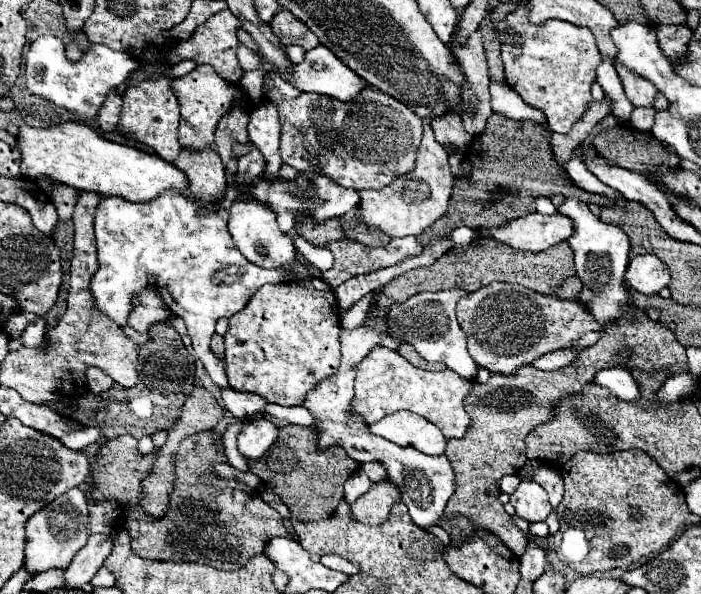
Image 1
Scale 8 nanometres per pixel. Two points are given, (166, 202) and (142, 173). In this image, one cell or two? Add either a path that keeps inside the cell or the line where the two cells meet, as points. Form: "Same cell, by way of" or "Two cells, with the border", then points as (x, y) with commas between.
Two cells, with the border (102, 196), (124, 197), (129, 201), (143, 202), (152, 201), (159, 193), (170, 191), (192, 198)

